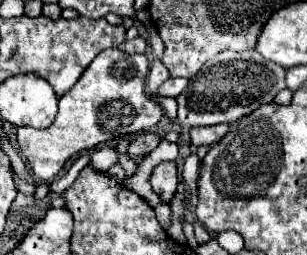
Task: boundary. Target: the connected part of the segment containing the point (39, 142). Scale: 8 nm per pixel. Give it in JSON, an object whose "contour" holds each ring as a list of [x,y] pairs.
{"contour":[[[106,49],[96,55],[76,85],[60,97],[60,109],[50,127],[18,127],[16,139],[20,151],[32,165],[34,177],[40,181],[52,181],[72,155],[124,135],[150,131],[164,111],[160,103],[146,93],[148,71],[148,55],[128,55],[120,49]]]}

